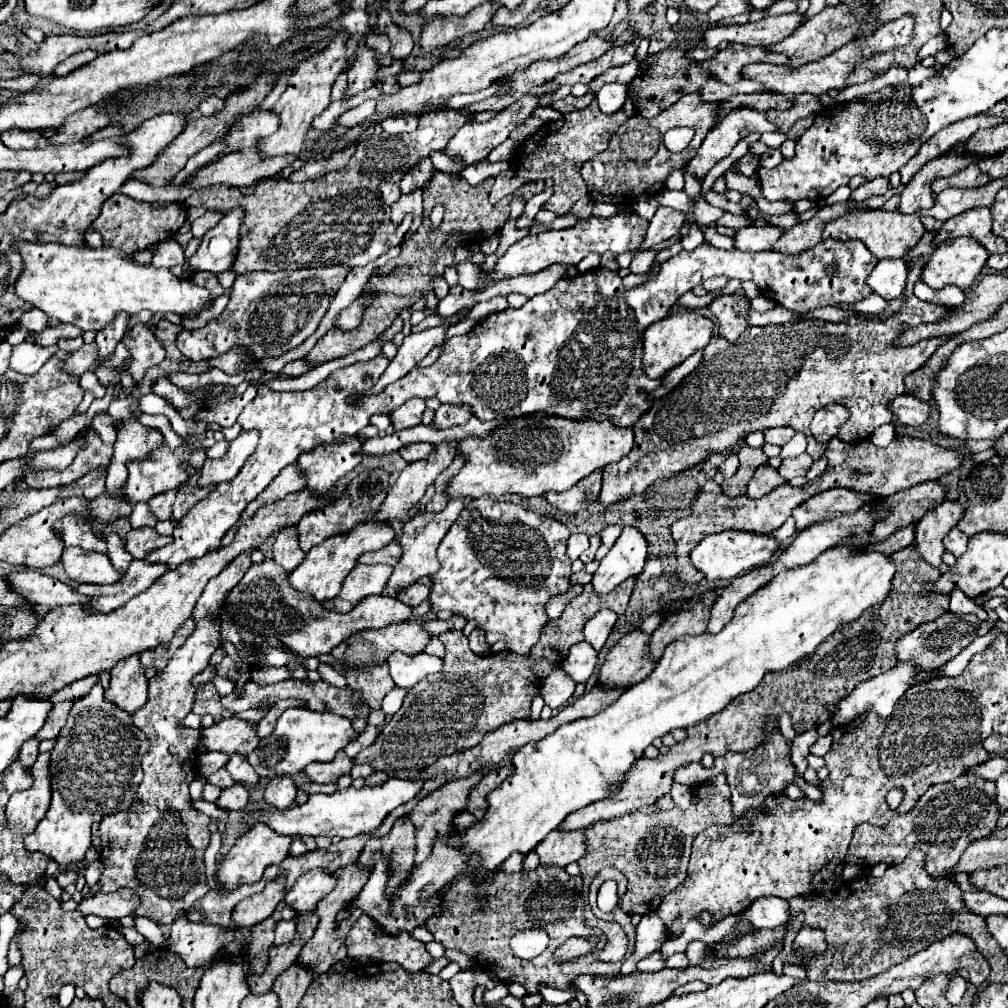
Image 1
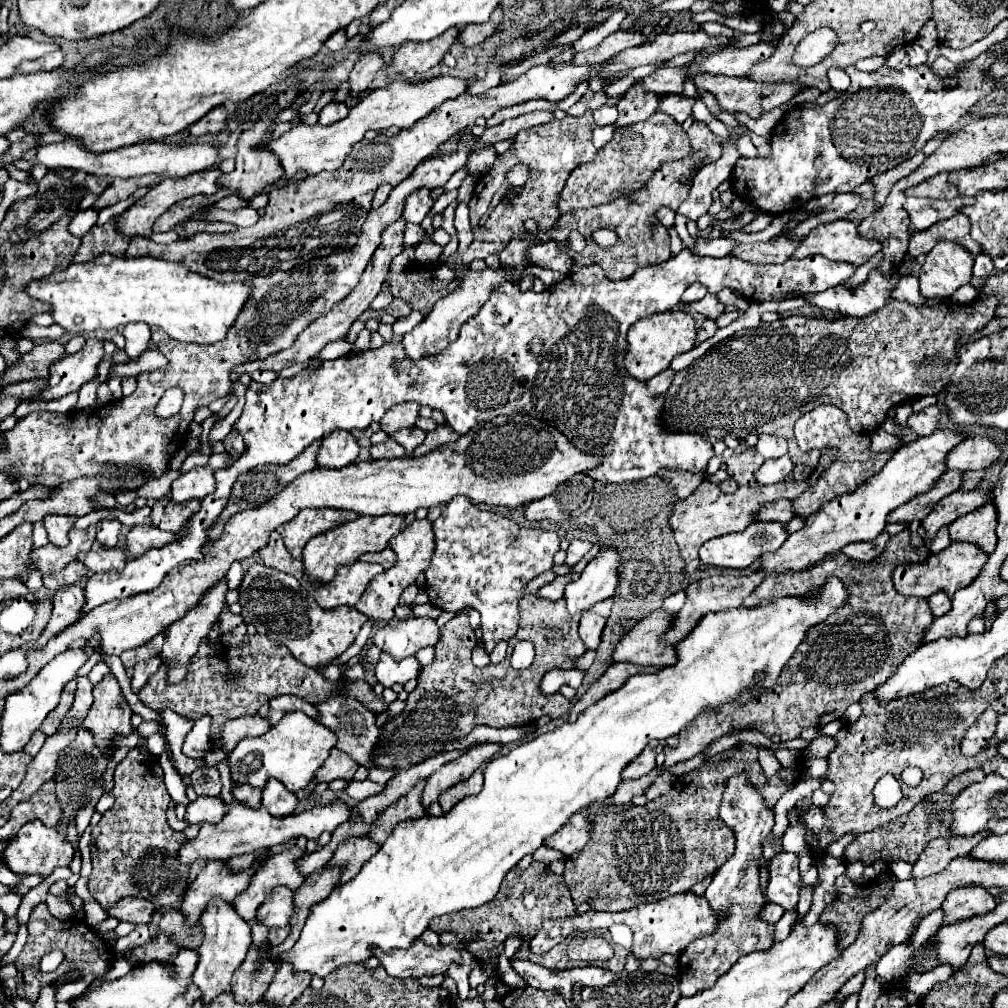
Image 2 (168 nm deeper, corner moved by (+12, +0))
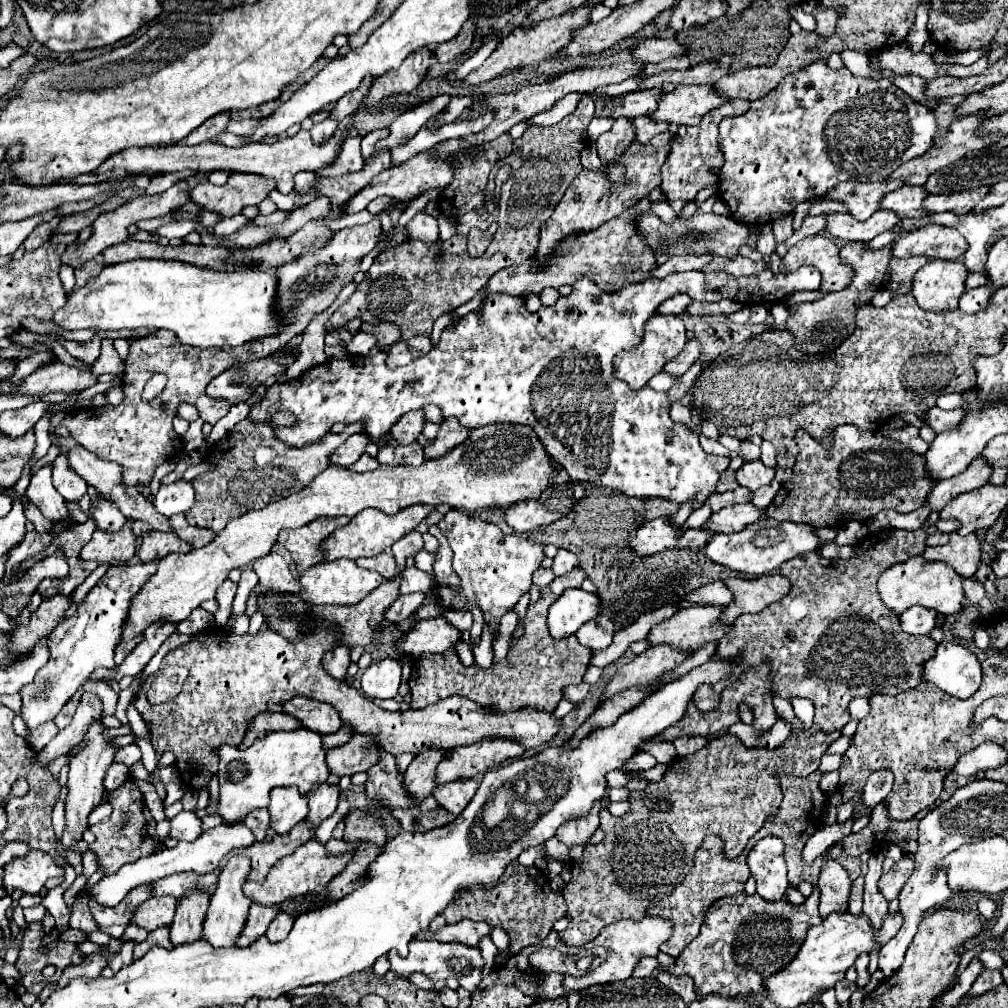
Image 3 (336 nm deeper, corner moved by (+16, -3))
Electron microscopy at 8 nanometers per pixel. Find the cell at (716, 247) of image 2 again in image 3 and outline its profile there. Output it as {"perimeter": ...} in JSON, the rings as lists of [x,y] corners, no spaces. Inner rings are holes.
{"perimeter":[[[682,253],[682,255],[674,255],[670,257],[664,265],[660,265],[650,277],[666,277],[674,271],[686,271],[686,269],[702,269],[708,261],[712,261],[712,253],[700,253],[700,255],[692,255],[692,253]]]}

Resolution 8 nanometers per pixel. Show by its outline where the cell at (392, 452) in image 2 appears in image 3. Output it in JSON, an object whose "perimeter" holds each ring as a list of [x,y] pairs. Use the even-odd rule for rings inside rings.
{"perimeter":[[[364,453],[356,463],[354,463],[354,467],[352,467],[352,471],[374,471],[374,469],[378,469],[380,467],[380,463],[378,463],[378,459],[376,457],[370,457],[368,453]]]}

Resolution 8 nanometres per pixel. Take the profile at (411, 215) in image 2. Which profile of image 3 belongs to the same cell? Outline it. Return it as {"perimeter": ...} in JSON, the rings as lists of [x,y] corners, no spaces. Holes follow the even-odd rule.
{"perimeter":[[[418,211],[410,221],[408,221],[408,237],[410,239],[418,239],[424,243],[436,243],[440,241],[438,237],[438,221],[426,213],[426,211]]]}

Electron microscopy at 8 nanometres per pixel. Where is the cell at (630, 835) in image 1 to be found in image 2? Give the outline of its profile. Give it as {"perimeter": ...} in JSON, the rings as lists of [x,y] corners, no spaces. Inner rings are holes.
{"perimeter":[[[738,742],[736,748],[738,750],[732,758],[714,756],[714,758],[706,760],[698,770],[692,770],[684,776],[678,776],[678,780],[674,782],[674,786],[668,794],[648,802],[642,808],[630,806],[624,812],[598,814],[594,820],[592,840],[582,848],[580,856],[566,860],[564,882],[572,894],[574,905],[578,907],[580,904],[588,904],[590,910],[596,910],[596,912],[600,912],[600,910],[604,910],[604,912],[630,910],[630,908],[640,906],[640,904],[658,902],[658,900],[668,898],[672,894],[686,892],[696,882],[704,880],[708,874],[712,874],[716,868],[720,868],[720,864],[724,864],[734,854],[734,834],[718,816],[718,808],[720,808],[720,800],[722,800],[726,782],[732,776],[746,772],[752,778],[752,786],[762,794],[764,804],[770,810],[774,810],[780,796],[784,792],[788,792],[796,784],[796,778],[802,778],[804,770],[806,770],[806,758],[800,754],[800,758],[796,760],[794,766],[780,768],[772,778],[768,778],[758,764],[756,746],[752,746],[750,742]]]}

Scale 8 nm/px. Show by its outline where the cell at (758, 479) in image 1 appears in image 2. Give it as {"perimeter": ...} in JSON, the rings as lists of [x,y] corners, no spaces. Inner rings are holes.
{"perimeter":[[[738,450],[734,452],[728,460],[726,460],[726,472],[740,484],[740,486],[748,486],[754,484],[754,472],[756,468],[760,468],[762,464],[762,456],[758,452],[750,452],[750,450]]]}

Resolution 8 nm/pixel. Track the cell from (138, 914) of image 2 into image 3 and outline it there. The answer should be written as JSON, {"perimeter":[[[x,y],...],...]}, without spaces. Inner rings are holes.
{"perimeter":[[[150,897],[140,907],[136,907],[136,915],[132,915],[132,925],[142,927],[146,931],[154,931],[162,925],[170,925],[174,919],[174,909],[178,905],[176,897]]]}

